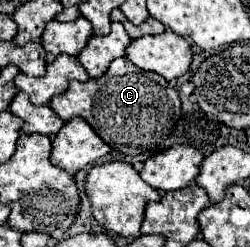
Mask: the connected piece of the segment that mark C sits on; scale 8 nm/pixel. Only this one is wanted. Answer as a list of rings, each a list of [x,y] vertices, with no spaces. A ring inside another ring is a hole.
[[[126,56],[116,58],[106,74],[90,78],[88,82],[72,80],[66,92],[50,100],[50,108],[62,118],[84,118],[96,134],[112,148],[114,160],[138,164],[160,152],[162,142],[170,136],[180,120],[180,96],[176,88],[168,86],[168,80],[156,72],[146,72],[134,66]]]

